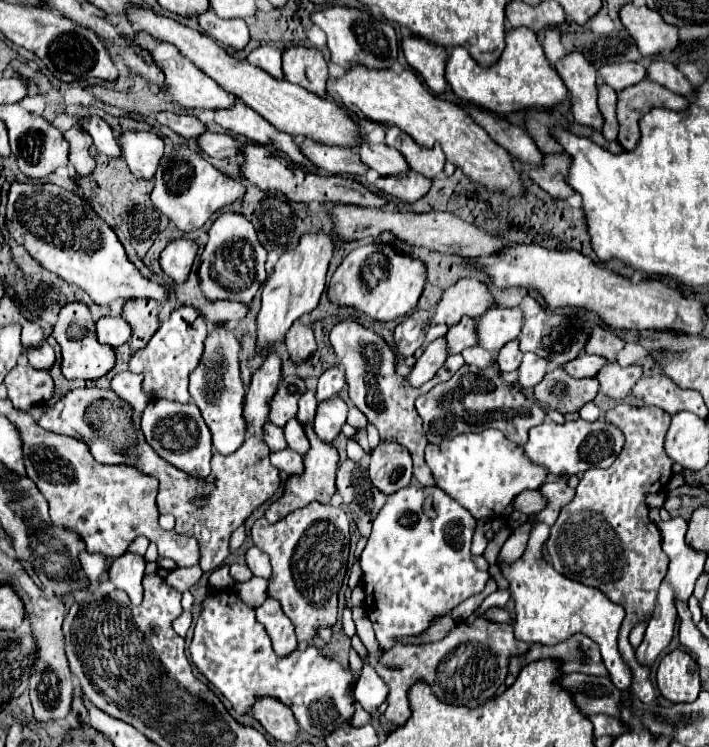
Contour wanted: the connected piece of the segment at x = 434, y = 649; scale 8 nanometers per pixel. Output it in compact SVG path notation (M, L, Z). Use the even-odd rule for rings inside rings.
M479 618L471 624L457 624L443 640L431 644L395 644L389 652L383 652L379 662L385 660L389 668L375 666L377 674L389 684L391 692L387 696L389 708L385 716L405 724L411 716L407 692L415 682L429 682L433 694L453 706L477 708L485 700L493 698L499 686L505 682L509 672L509 662L513 656L521 656L529 650L525 642L519 642L513 636L511 624L499 624L485 618ZM443 662L445 662L445 680L443 680Z

